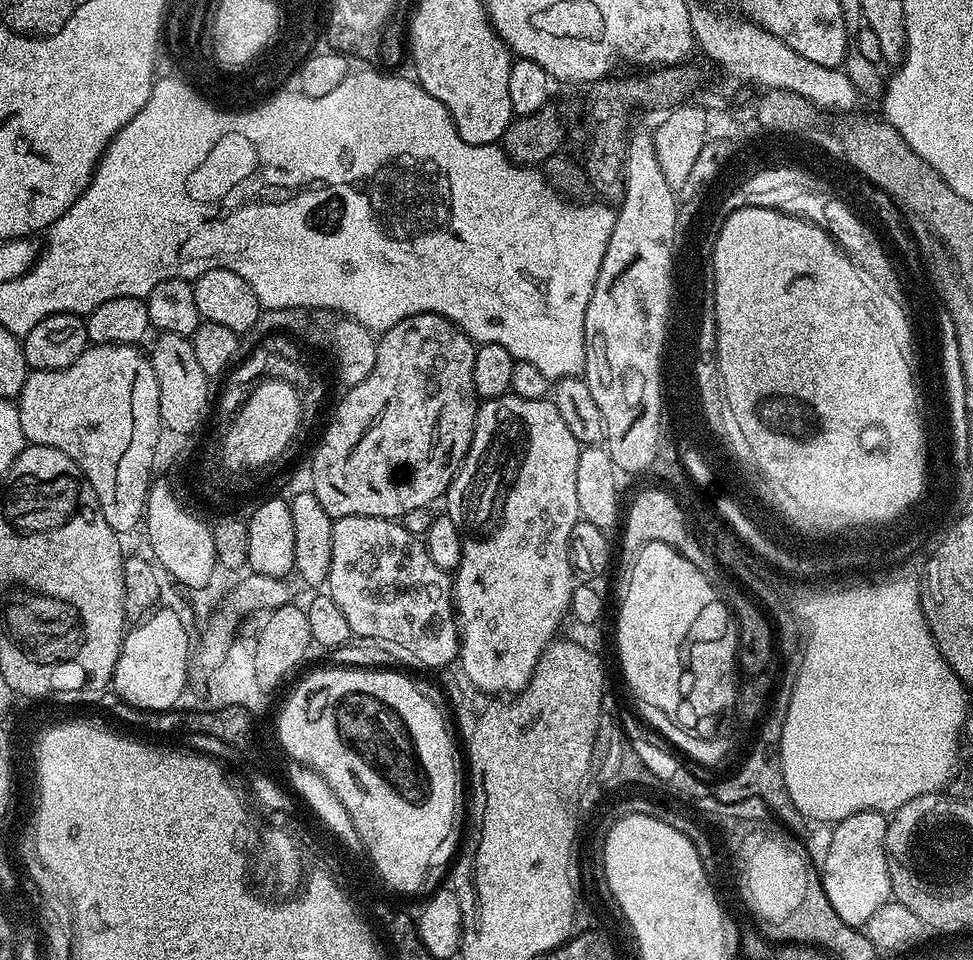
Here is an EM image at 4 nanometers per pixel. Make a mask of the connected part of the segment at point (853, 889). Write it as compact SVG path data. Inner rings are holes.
M859 812L839 821L831 829L832 837L824 852L822 879L826 898L830 898L842 922L853 926L866 925L874 912L892 896L888 859L884 853L887 829L888 820L883 812Z

